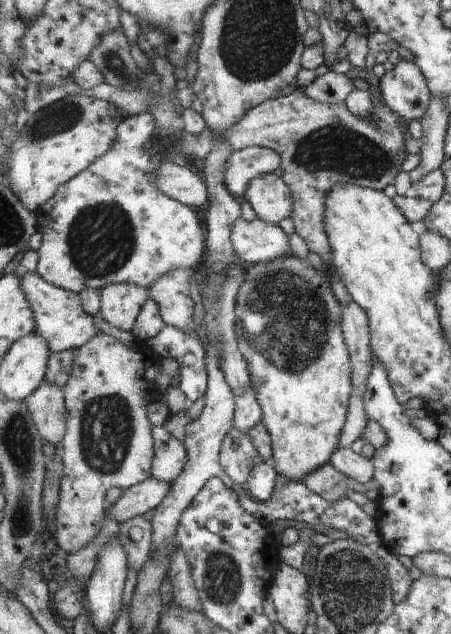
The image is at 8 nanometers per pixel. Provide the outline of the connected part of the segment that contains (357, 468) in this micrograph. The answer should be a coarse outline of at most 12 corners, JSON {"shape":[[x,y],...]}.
{"shape":[[340,447],[329,464],[359,483],[372,482],[368,451]]}

